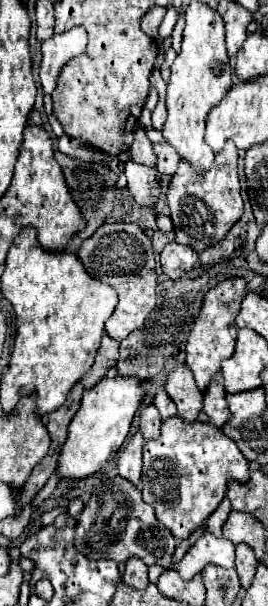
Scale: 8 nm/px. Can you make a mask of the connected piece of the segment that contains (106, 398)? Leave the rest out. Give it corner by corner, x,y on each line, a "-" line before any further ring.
105,377
97,385
87,389
87,393
83,393
79,411
69,423
67,441
59,453
55,473
63,479
83,479
101,471
107,465
111,453
119,451
119,447
123,445
133,415
143,401
143,395
145,393
141,391
141,381
133,377

